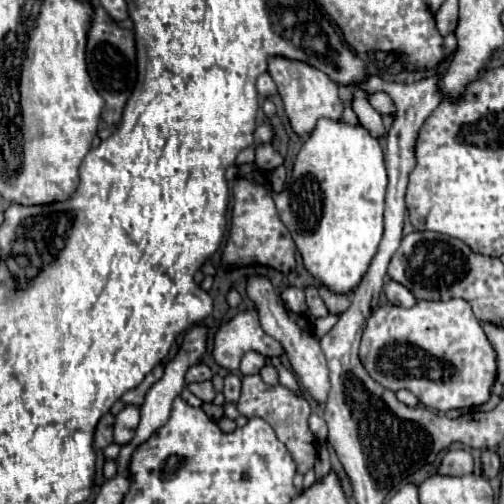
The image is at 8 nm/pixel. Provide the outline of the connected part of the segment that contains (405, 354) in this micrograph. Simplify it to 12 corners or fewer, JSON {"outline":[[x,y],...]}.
{"outline":[[463,299],[377,307],[359,357],[443,413],[487,403],[495,351]]}

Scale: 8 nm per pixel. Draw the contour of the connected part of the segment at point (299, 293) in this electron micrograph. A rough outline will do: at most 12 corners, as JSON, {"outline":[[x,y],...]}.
{"outline":[[287,287],[281,293],[287,309],[301,315],[307,311],[303,289]]}

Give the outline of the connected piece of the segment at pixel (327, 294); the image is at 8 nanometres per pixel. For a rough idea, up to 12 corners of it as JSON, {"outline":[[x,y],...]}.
{"outline":[[319,285],[319,295],[331,313],[343,313],[351,303],[345,293]]}

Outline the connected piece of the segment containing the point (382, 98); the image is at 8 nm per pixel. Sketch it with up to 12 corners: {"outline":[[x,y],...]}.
{"outline":[[387,93],[369,95],[379,113],[393,113],[395,105]]}

